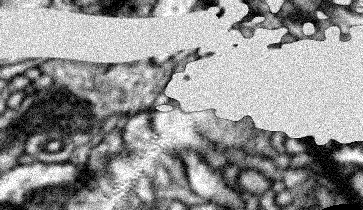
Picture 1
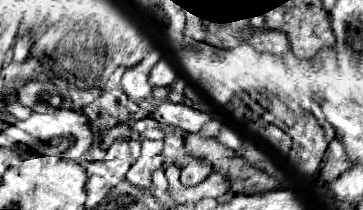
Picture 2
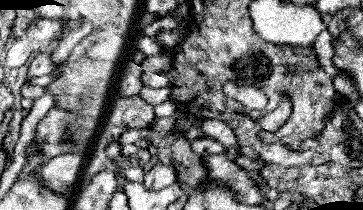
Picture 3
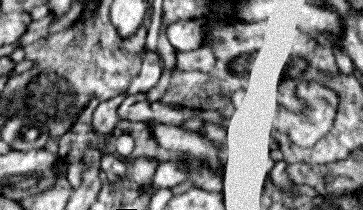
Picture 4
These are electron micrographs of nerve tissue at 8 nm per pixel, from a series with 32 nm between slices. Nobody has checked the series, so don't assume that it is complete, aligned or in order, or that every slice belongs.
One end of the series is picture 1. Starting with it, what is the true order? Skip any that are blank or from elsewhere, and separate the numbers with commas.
1, 4, 2, 3

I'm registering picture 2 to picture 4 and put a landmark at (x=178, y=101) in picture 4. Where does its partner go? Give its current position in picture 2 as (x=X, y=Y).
(x=196, y=109)

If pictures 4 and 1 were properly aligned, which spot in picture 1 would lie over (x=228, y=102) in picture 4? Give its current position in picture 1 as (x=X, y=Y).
(x=268, y=142)

